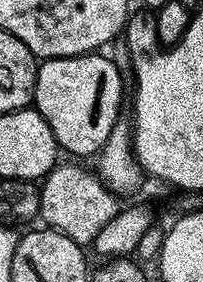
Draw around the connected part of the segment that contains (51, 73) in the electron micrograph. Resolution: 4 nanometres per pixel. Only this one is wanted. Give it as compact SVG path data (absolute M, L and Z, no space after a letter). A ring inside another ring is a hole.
M105 54L64 56L42 60L37 66L37 81L33 87L33 104L37 113L51 126L58 145L70 152L70 157L96 157L107 142L111 130L119 123L121 112L122 69Z

